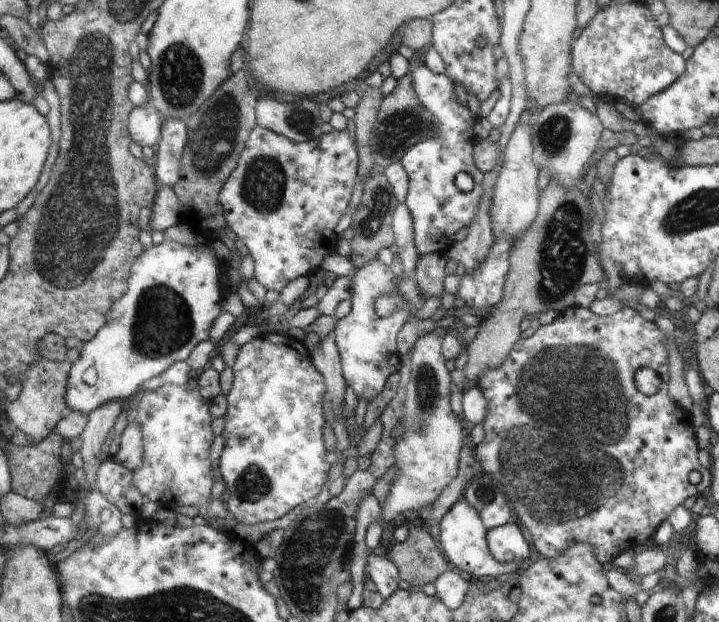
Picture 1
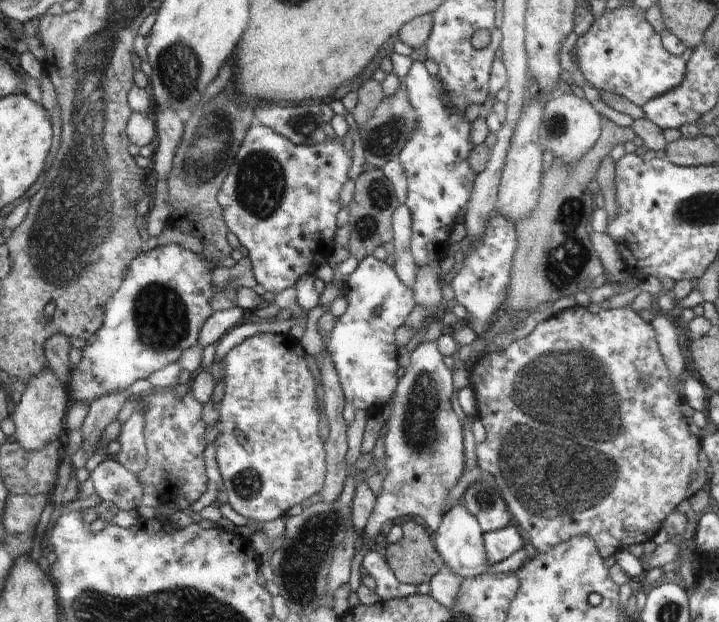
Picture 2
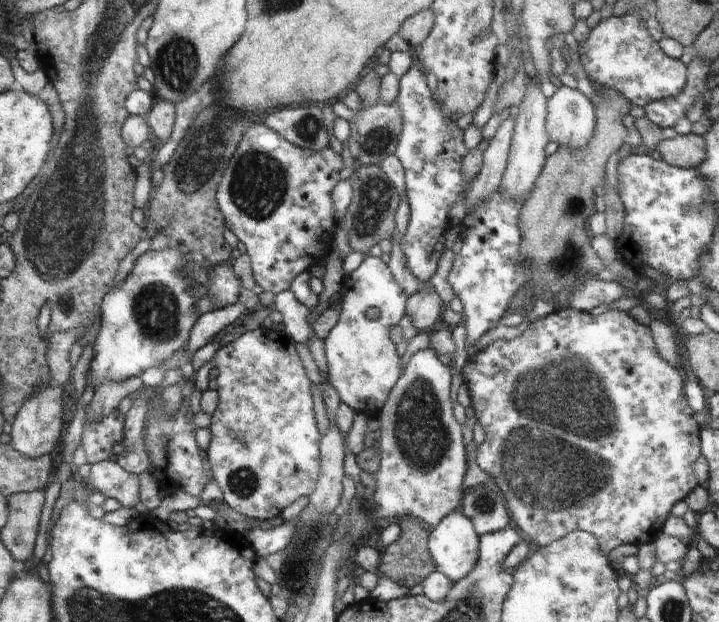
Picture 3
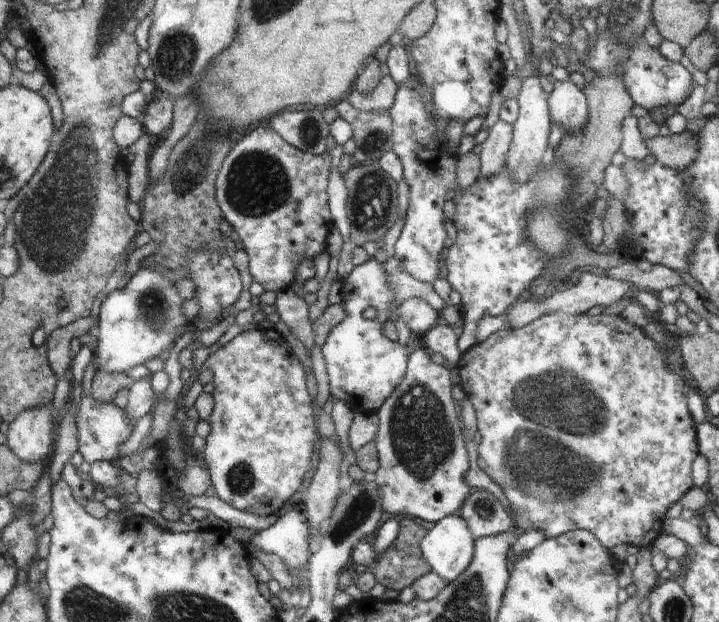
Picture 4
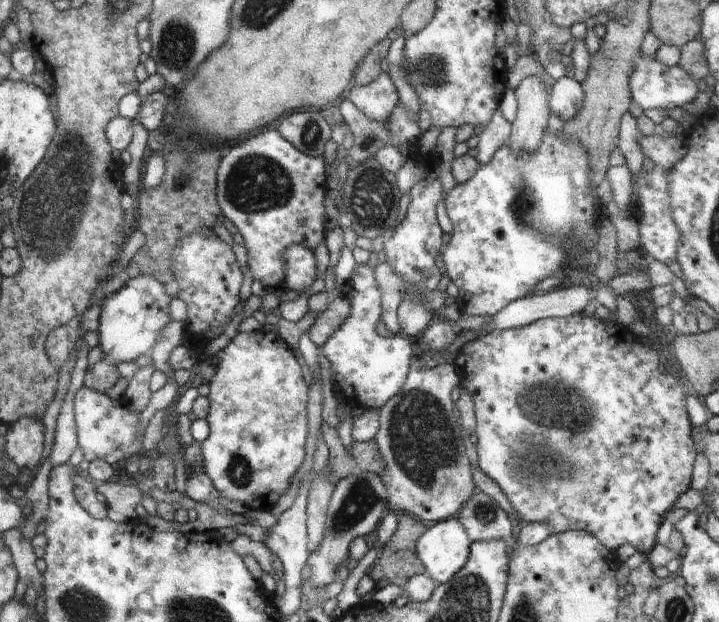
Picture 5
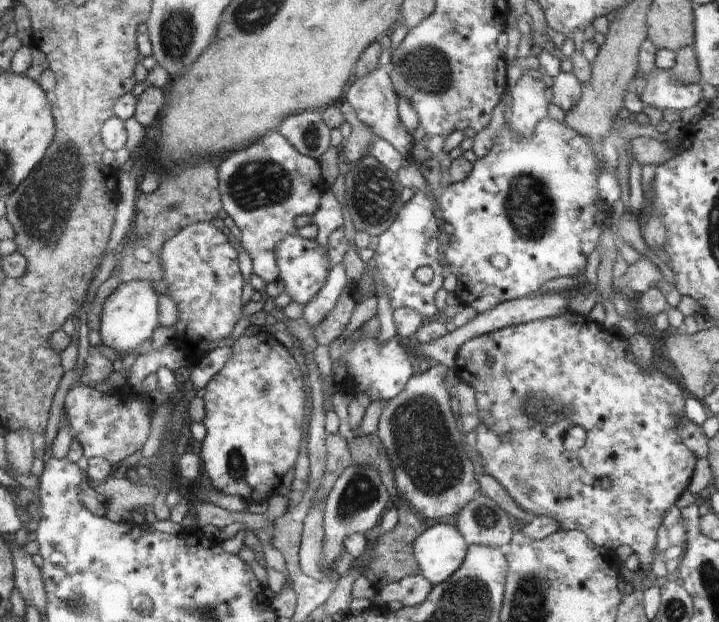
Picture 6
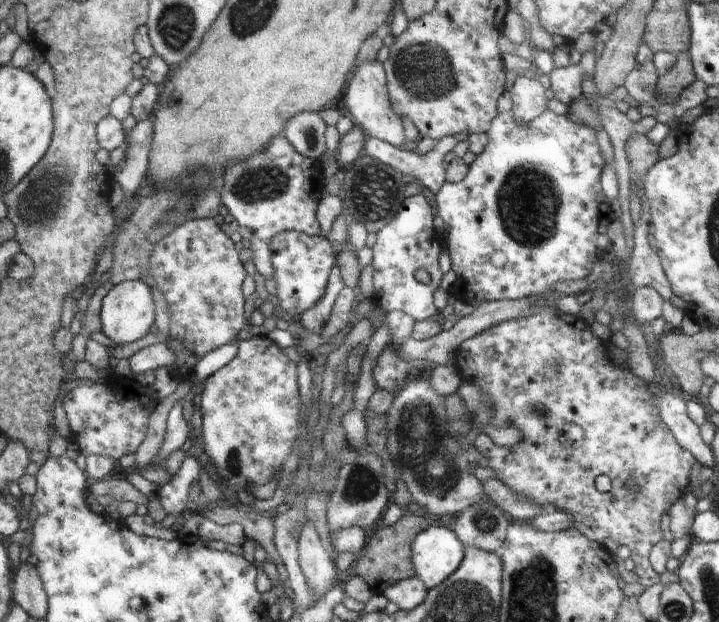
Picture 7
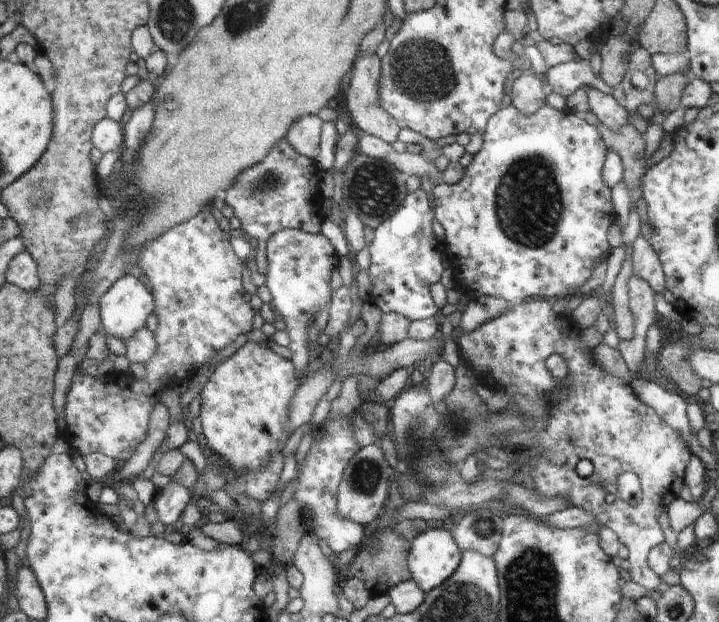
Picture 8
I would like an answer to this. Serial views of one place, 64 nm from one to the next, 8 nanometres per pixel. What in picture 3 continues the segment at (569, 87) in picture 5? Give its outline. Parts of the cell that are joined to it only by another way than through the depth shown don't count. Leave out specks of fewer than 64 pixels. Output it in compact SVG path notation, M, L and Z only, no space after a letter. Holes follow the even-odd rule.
M556 83L558 90L548 98L547 130L552 141L582 147L593 138L593 104L576 88Z

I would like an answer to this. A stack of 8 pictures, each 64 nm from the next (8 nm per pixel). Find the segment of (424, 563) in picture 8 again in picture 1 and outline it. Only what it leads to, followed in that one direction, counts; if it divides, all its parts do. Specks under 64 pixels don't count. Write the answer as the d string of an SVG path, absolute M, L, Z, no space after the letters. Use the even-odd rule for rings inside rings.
M458 500L451 506L446 506L445 515L439 524L440 550L450 562L451 567L461 572L468 579L490 580L515 575L522 559L512 560L508 564L500 563L488 552L487 528L480 514L466 500Z

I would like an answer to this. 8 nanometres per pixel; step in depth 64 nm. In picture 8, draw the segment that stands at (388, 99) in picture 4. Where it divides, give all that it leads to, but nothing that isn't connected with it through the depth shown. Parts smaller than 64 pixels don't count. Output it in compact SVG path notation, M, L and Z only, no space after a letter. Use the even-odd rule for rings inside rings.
M362 53L360 58L356 60L355 70L352 70L352 80L348 88L348 94L341 103L347 112L351 114L353 119L353 128L359 133L364 132L368 135L375 135L386 142L394 142L400 128L396 122L384 111L377 106L377 83L380 77L381 60L375 53Z

